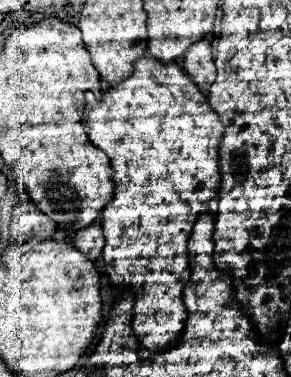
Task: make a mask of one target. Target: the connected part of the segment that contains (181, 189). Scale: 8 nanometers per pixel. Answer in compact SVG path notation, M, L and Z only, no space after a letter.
M140 56L134 62L134 72L120 84L102 90L100 98L96 98L94 92L84 94L84 132L96 148L106 152L114 170L114 196L102 212L106 238L102 258L112 284L132 290L132 328L140 340L140 354L142 358L154 358L158 352L174 346L184 328L186 306L182 302L182 288L190 278L186 242L194 222L208 210L208 202L216 198L216 188L220 186L218 144L224 134L224 124L216 112L212 112L200 88L174 60L172 64L160 64L152 60L152 56Z

